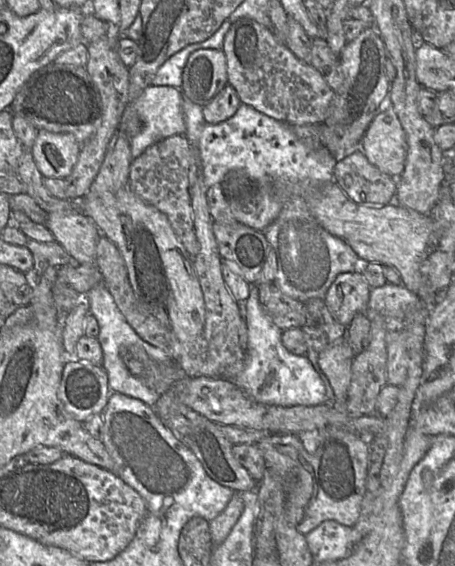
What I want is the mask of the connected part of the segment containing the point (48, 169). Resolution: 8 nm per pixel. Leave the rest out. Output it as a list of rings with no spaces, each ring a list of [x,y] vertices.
[[[38,129],[30,150],[44,177],[67,178],[78,161],[81,145],[69,133]]]

